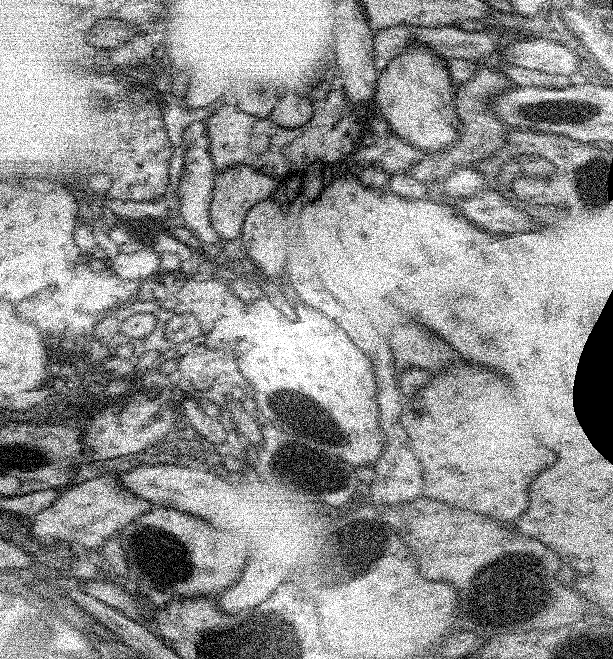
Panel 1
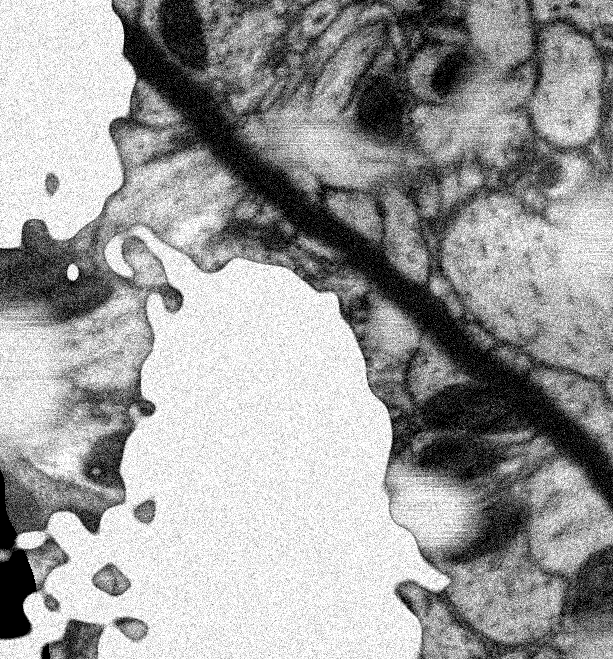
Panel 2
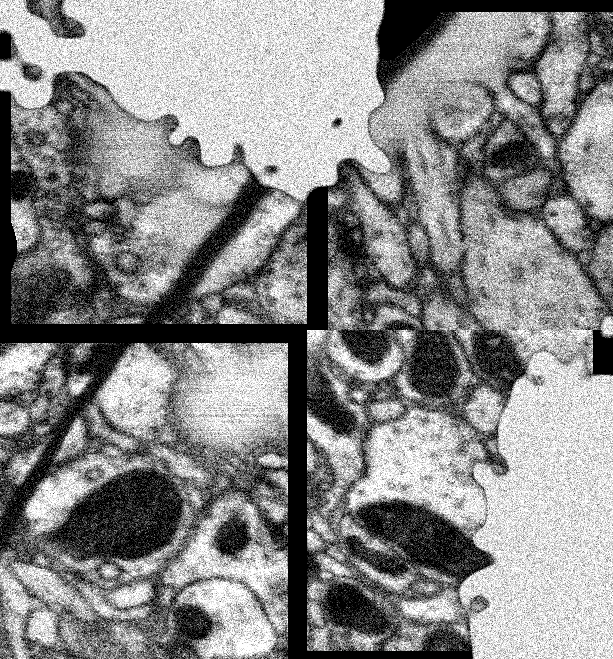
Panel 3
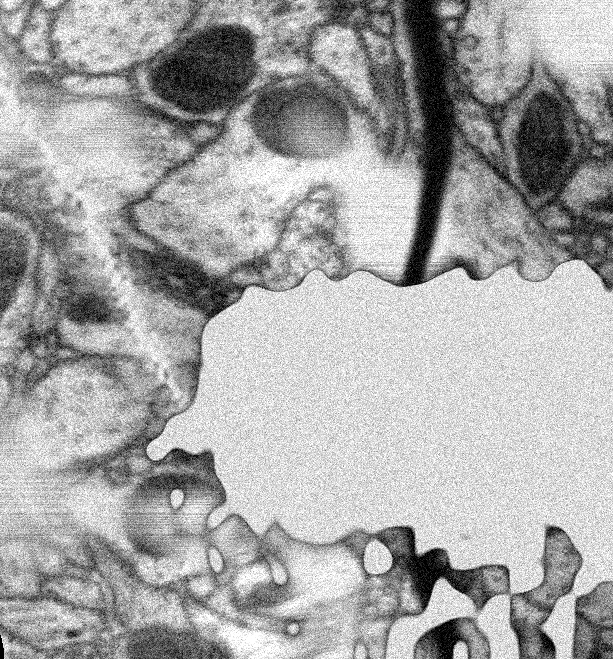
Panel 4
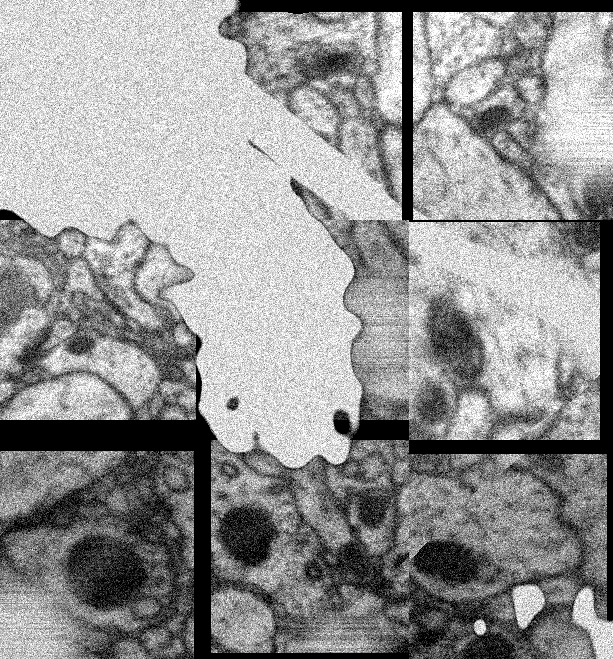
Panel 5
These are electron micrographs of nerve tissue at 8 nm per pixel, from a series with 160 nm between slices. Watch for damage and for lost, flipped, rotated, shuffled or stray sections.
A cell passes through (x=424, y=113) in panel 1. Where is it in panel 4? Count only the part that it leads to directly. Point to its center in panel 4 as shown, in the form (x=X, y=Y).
(x=494, y=49)

